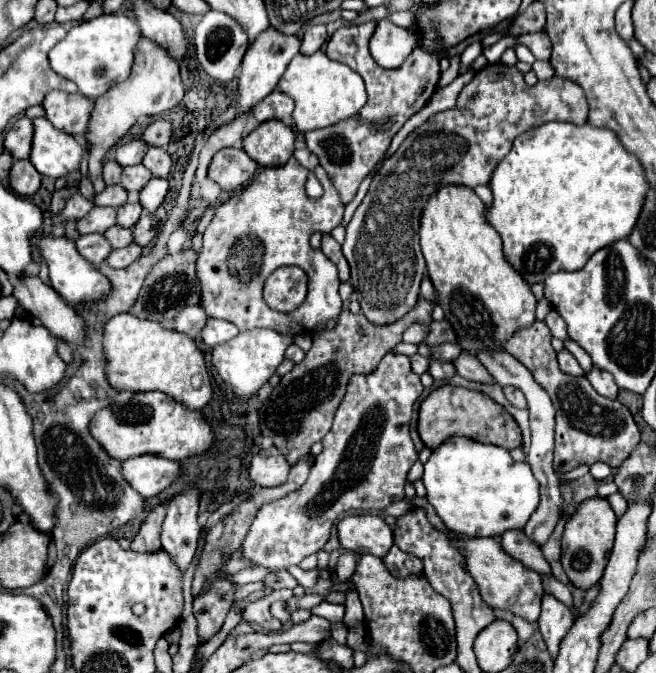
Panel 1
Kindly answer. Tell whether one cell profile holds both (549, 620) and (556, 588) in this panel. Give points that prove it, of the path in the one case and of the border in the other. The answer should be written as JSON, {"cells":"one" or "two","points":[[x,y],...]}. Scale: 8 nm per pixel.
{"cells":"two","points":[[545,592],[552,594],[557,600],[568,606],[574,614],[575,620]]}

